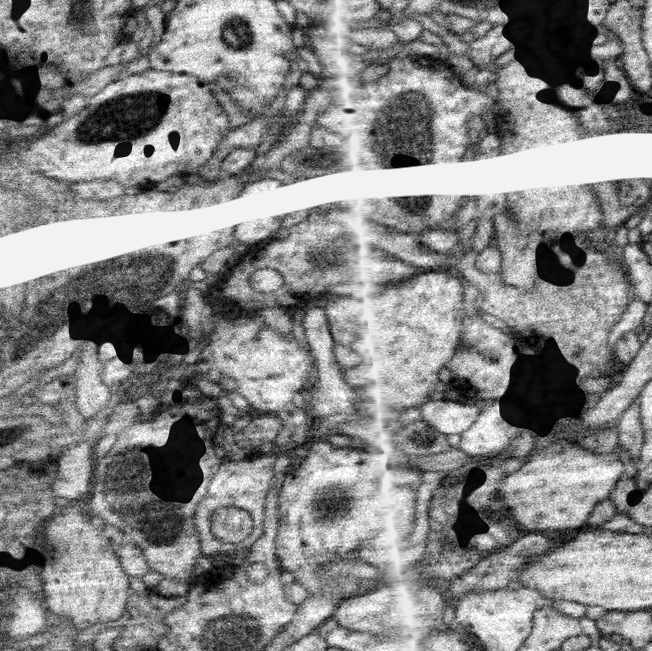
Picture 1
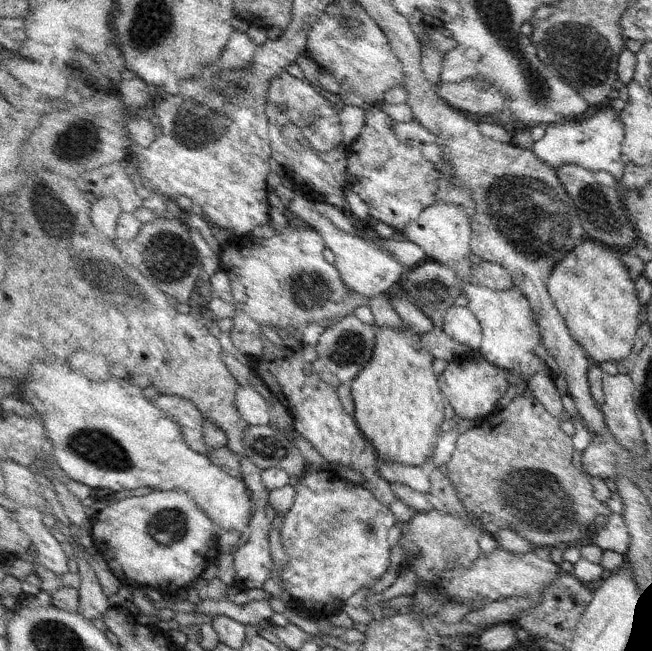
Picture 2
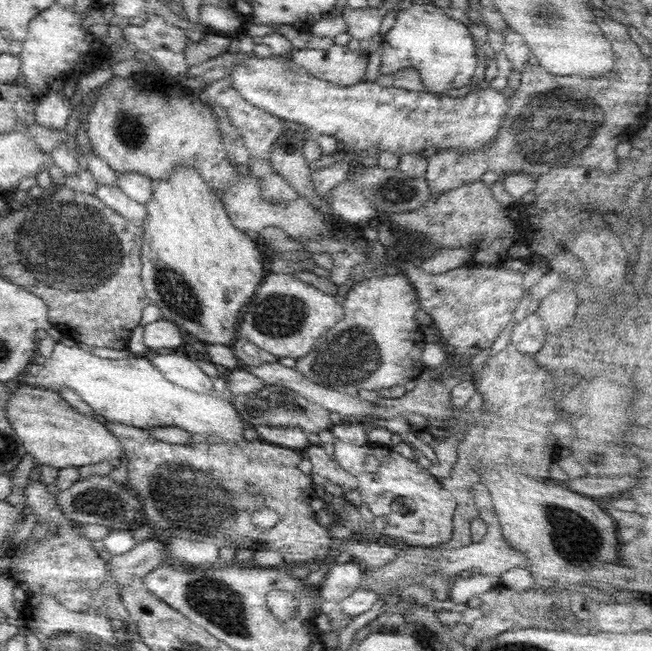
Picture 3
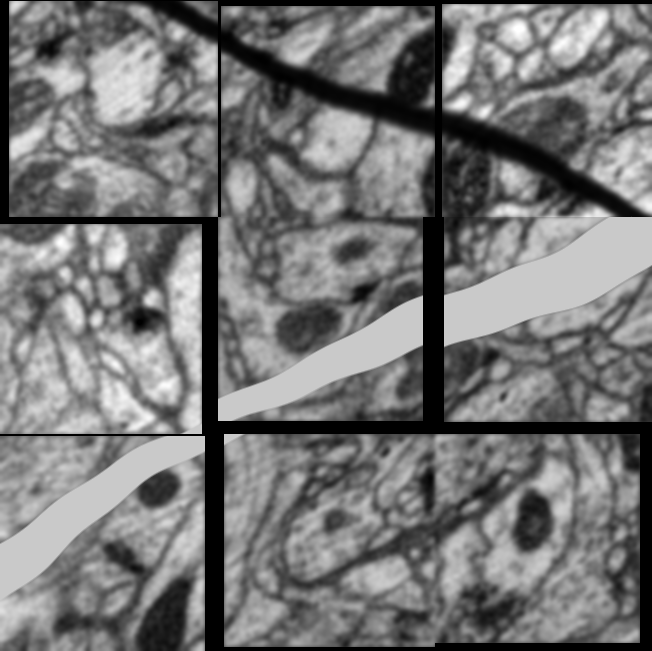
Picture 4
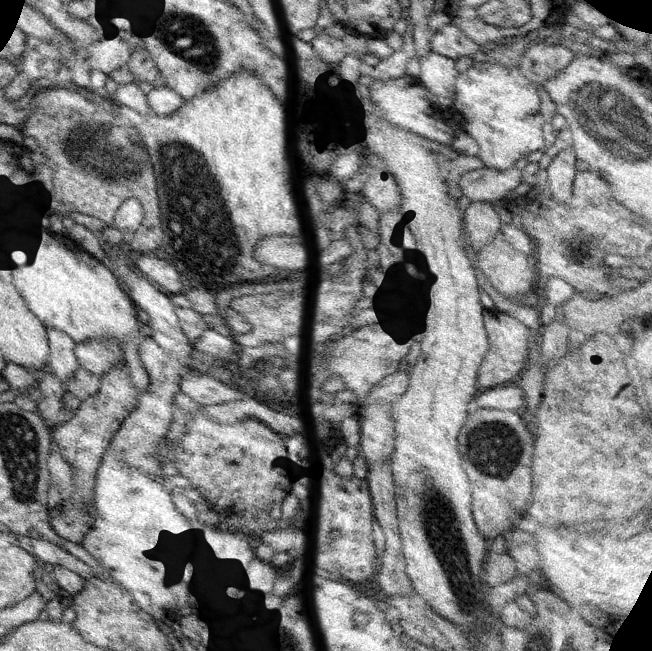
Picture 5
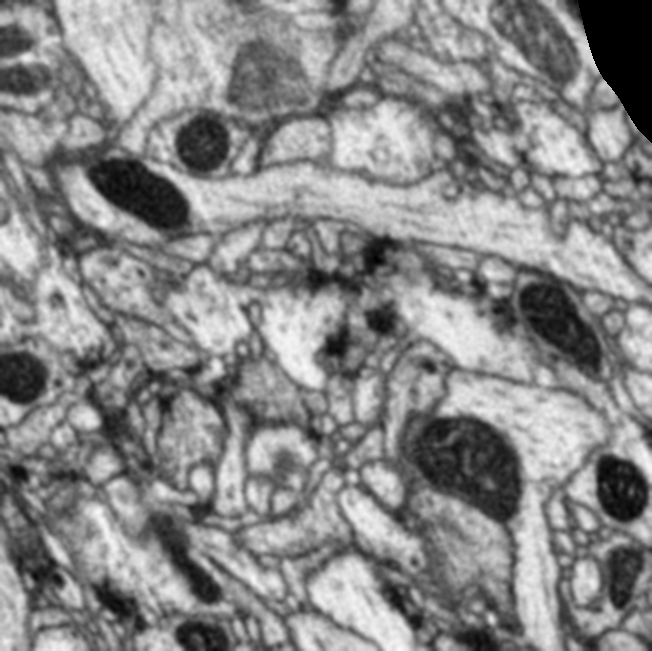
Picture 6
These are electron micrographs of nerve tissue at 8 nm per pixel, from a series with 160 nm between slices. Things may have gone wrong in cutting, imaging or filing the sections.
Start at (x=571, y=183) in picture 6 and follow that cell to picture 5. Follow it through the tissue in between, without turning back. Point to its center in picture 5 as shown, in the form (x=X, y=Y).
(x=437, y=73)

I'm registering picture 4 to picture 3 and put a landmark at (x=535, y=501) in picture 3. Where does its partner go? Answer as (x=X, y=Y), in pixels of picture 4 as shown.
(x=173, y=592)

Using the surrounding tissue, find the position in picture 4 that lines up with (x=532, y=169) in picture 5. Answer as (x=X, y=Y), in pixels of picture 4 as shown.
(x=103, y=146)

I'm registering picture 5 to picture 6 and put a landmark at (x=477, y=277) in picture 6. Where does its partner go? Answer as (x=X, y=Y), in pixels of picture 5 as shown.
(x=362, y=189)

